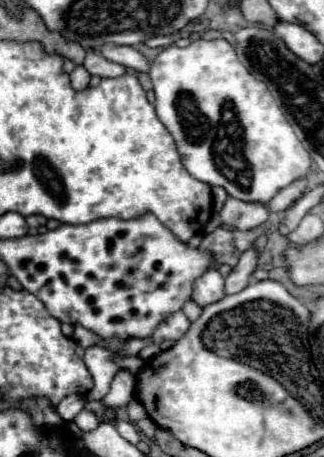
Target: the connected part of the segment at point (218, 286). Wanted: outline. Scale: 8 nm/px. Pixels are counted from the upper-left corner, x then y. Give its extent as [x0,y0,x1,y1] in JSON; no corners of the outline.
[192,270,224,308]

